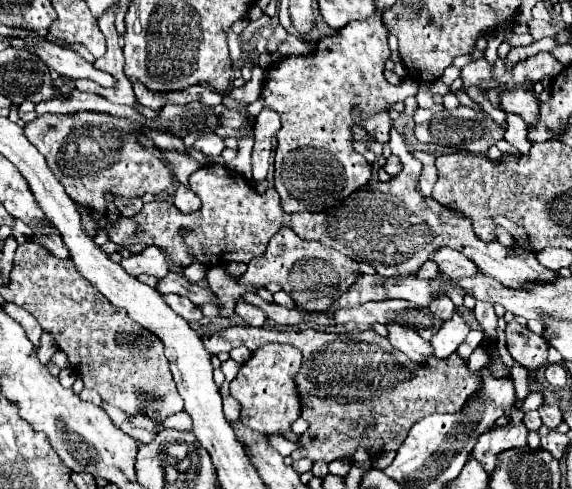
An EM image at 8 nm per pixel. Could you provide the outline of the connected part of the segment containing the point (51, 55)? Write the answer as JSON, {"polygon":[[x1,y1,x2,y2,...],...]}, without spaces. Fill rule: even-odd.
{"polygon":[[29,40,29,44,37,46,37,56,49,68,53,68,57,74,71,76,71,78,91,78,93,82,97,82,103,88,113,88,117,84,117,80,109,72,97,70,93,64,83,60,73,50,61,48,51,42,37,42,37,40]]}

